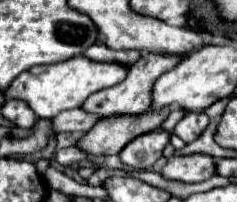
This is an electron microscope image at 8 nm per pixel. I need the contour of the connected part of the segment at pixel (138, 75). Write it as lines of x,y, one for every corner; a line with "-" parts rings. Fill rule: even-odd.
144,52
140,56
140,60
128,70
128,76
112,86
112,88
106,88
102,92
96,92
92,94
84,104
82,108
84,110
90,110
92,114
100,114
102,118
104,116
110,116
110,114
142,114
150,108
150,100
152,100
152,86
154,82
162,76
162,72
170,70
172,66
176,66
178,62
182,60
180,54
154,54
154,52

